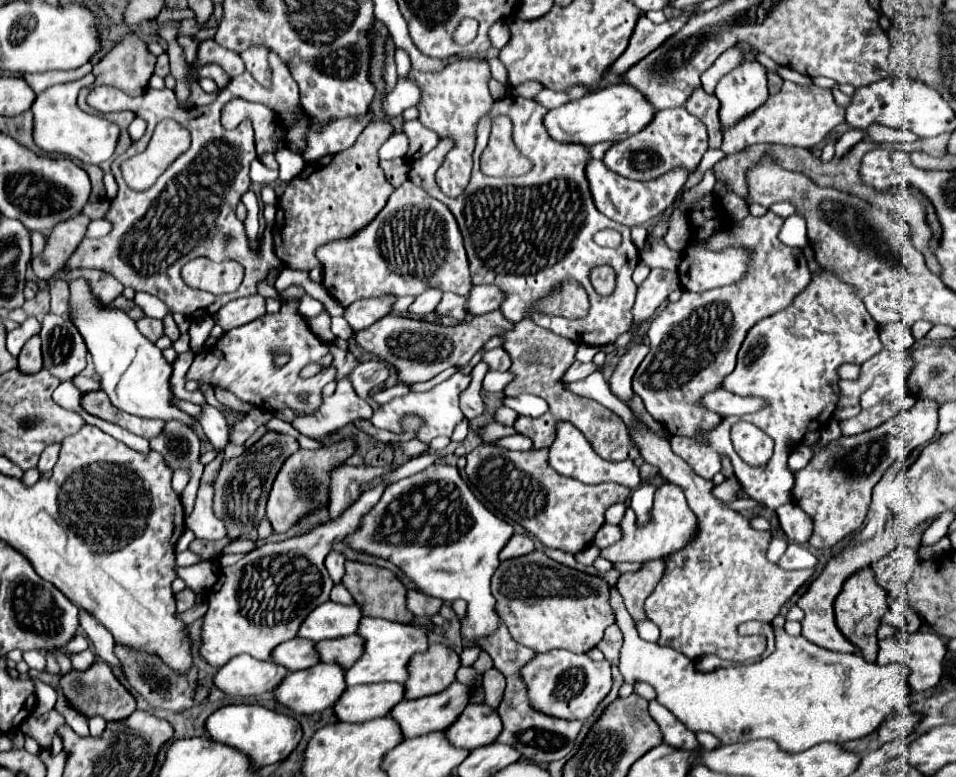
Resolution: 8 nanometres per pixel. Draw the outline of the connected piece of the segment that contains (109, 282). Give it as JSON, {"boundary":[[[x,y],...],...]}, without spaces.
{"boundary":[[[76,269],[76,271],[70,271],[70,273],[64,275],[64,279],[66,281],[72,281],[72,279],[88,279],[94,297],[98,297],[98,301],[104,303],[104,305],[112,303],[122,293],[122,289],[124,289],[108,273],[100,273],[100,271],[94,271],[94,269]]]}

